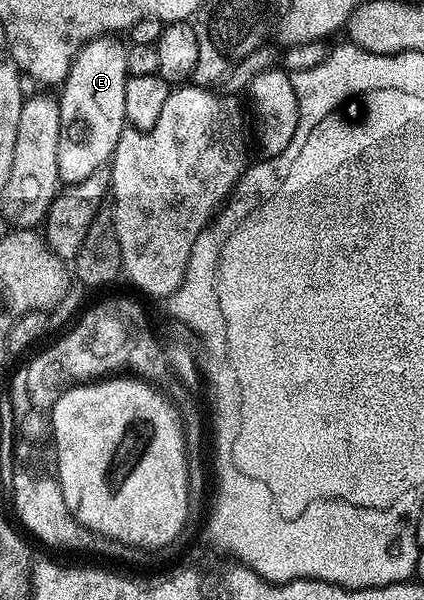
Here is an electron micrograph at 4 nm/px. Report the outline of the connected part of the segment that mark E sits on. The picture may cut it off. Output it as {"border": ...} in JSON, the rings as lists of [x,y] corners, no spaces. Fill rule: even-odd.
{"border":[[[104,36],[86,42],[75,57],[69,76],[61,83],[63,94],[58,95],[61,108],[61,136],[57,140],[57,168],[60,183],[80,182],[85,180],[85,176],[97,172],[97,168],[108,165],[115,154],[117,140],[127,126],[125,116],[125,84],[129,77],[127,46],[119,43],[117,39],[115,36]]]}

